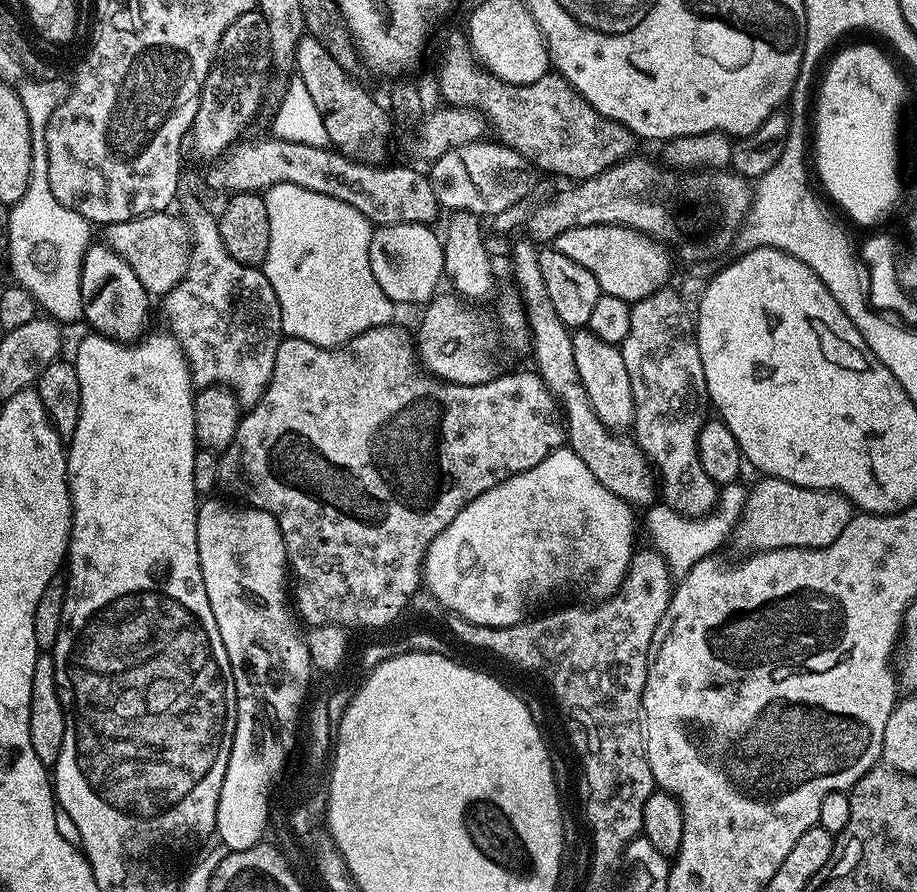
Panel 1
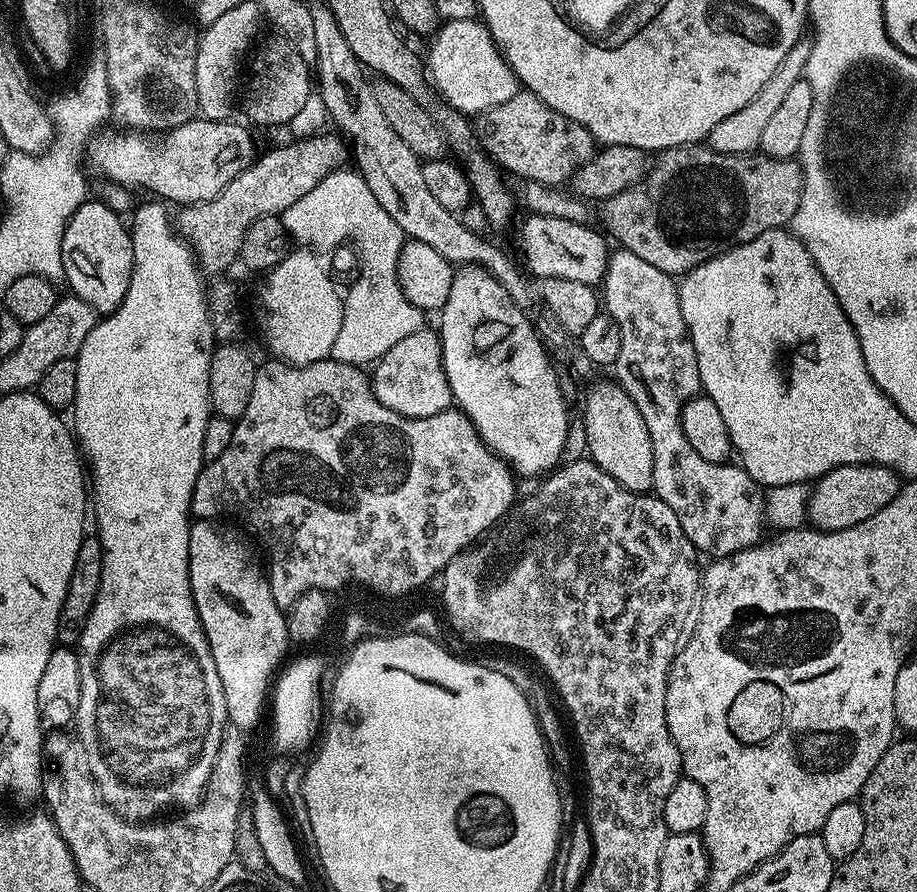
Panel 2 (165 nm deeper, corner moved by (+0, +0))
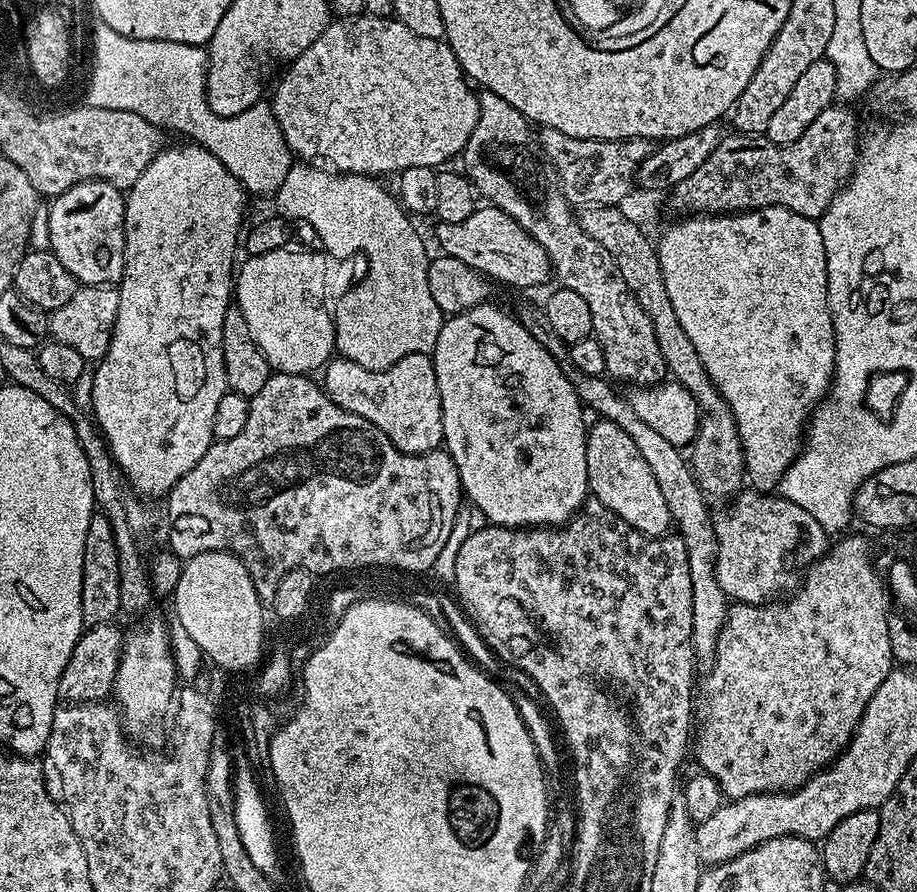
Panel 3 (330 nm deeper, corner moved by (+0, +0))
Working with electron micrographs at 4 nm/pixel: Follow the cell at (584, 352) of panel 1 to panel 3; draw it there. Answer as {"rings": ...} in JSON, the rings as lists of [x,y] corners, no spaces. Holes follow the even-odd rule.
{"rings":[[[603,418],[587,429],[586,442],[586,474],[588,475],[589,493],[602,506],[614,510],[622,522],[630,522],[634,530],[647,536],[663,536],[673,527],[672,515],[666,506],[666,498],[662,498],[662,490],[658,490],[658,481],[654,478],[654,470],[642,458],[638,446],[634,446],[634,438],[626,434],[614,422]]]}

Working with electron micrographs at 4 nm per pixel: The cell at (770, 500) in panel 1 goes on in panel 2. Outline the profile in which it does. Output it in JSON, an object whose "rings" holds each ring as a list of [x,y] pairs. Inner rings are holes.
{"rings":[[[851,464],[830,470],[811,485],[806,505],[806,520],[811,527],[822,532],[846,530],[866,522],[900,493],[901,477],[881,464]]]}

